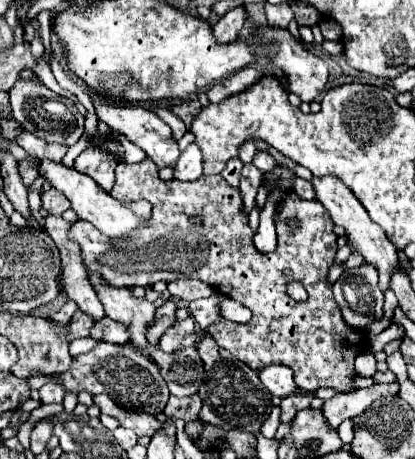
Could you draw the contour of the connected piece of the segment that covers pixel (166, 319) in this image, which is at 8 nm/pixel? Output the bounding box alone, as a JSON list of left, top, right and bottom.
[146,300,178,342]

